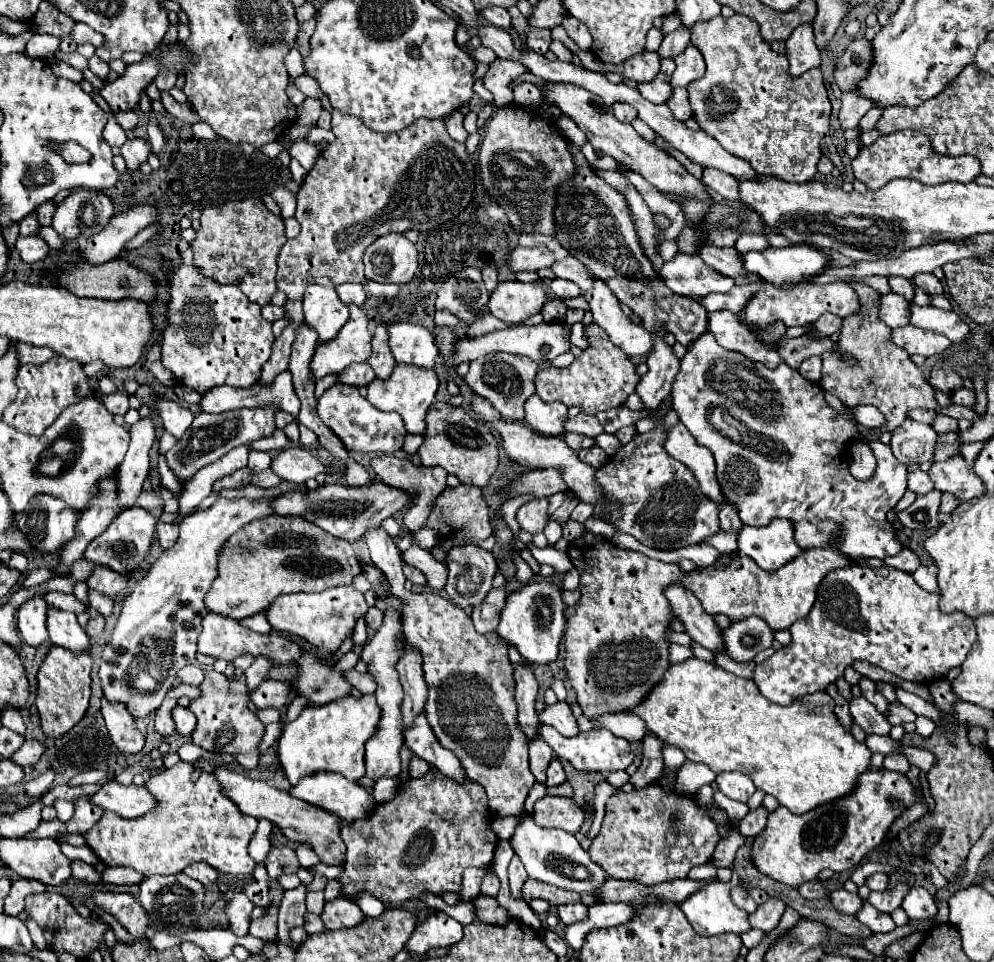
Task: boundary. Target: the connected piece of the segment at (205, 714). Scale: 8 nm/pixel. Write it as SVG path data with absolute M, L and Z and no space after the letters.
M236 668L234 678L218 674L216 670L206 670L204 682L200 684L200 696L190 702L190 710L198 718L192 734L192 742L196 746L210 752L230 752L244 768L256 768L258 742L264 734L264 724L248 710L248 686L242 670Z

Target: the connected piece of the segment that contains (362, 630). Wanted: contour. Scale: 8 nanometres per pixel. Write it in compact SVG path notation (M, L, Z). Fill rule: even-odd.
M360 618L360 620L356 622L356 626L354 626L354 634L352 634L352 640L354 640L354 644L356 644L356 646L364 646L364 644L368 642L366 624L364 624L364 620L362 620L362 618Z

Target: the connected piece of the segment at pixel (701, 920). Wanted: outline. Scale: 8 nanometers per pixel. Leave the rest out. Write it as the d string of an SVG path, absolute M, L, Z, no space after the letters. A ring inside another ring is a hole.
M736 880L708 884L680 904L688 922L698 934L744 934L752 930L748 922L748 912L734 906L734 902L730 900L730 890L734 883Z

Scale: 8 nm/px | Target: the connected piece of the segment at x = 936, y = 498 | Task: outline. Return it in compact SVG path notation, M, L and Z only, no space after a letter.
M930 490L928 494L918 496L912 506L898 512L898 520L910 530L932 532L940 524L938 506L940 506L940 490Z

